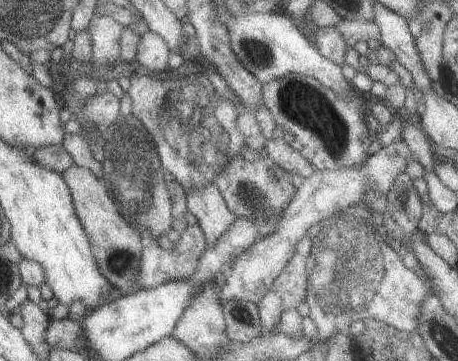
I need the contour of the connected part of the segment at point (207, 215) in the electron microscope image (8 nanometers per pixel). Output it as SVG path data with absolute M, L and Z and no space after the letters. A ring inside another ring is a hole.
M213 183L205 187L187 189L185 201L187 213L191 213L197 219L197 225L205 235L207 247L213 245L213 241L235 221L235 215L227 209L219 189Z

